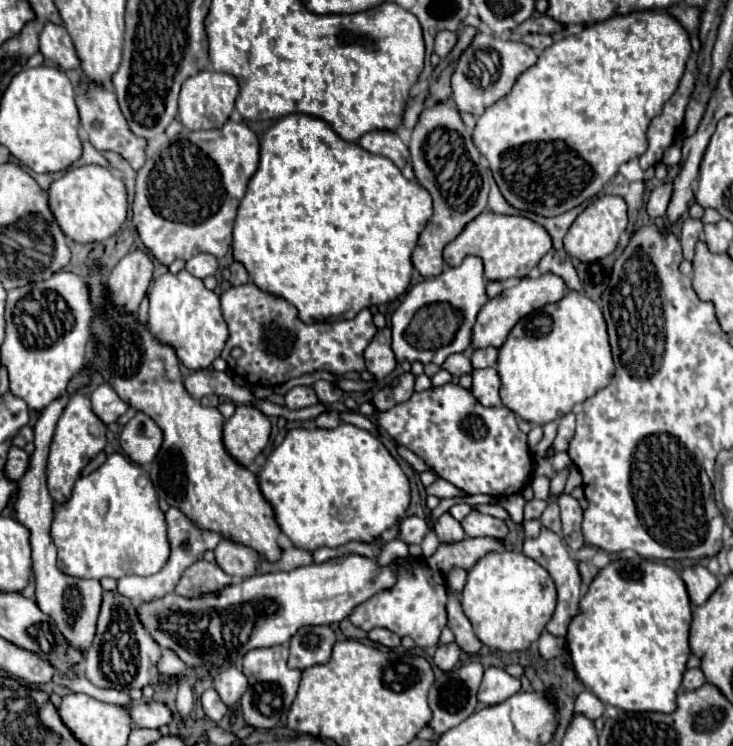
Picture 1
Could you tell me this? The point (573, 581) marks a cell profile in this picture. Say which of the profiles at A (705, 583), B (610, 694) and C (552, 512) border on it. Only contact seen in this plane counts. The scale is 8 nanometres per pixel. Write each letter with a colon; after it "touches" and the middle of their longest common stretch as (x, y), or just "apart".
A: apart
B: touches (576, 614)
C: touches (551, 529)

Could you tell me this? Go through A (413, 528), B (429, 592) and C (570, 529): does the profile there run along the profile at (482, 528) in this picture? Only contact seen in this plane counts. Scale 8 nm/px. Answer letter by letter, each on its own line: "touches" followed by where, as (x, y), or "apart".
A: apart
B: apart
C: apart

